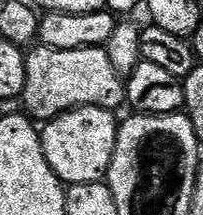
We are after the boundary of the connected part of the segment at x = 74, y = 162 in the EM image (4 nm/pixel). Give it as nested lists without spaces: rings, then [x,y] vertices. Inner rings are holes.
[[[83,105],[80,109],[60,113],[40,130],[41,146],[47,163],[62,183],[66,186],[75,183],[95,183],[108,174],[119,140],[117,116],[112,109]]]

